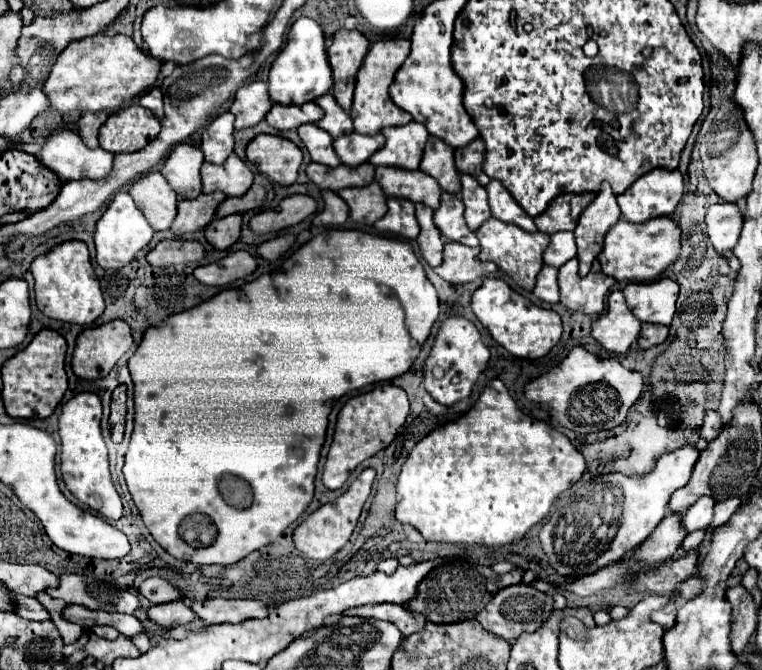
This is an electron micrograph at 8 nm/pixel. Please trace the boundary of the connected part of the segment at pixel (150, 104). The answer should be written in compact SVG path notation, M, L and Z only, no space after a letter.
M152 87L150 91L142 93L142 95L138 97L138 103L140 103L142 107L150 109L158 119L164 117L164 109L162 109L162 91L160 91L158 87Z

